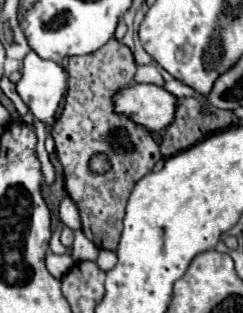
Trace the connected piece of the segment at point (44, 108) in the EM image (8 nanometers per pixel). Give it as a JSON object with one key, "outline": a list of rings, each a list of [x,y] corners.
{"outline":[[[30,51],[26,57],[24,57],[24,65],[22,65],[22,79],[18,81],[16,85],[16,91],[18,95],[24,99],[28,111],[44,123],[46,127],[46,133],[48,133],[48,139],[46,139],[45,147],[49,154],[55,153],[54,141],[52,141],[52,127],[54,127],[54,115],[60,107],[60,99],[66,91],[66,71],[56,65],[54,61],[44,61],[40,59],[34,51]]]}

